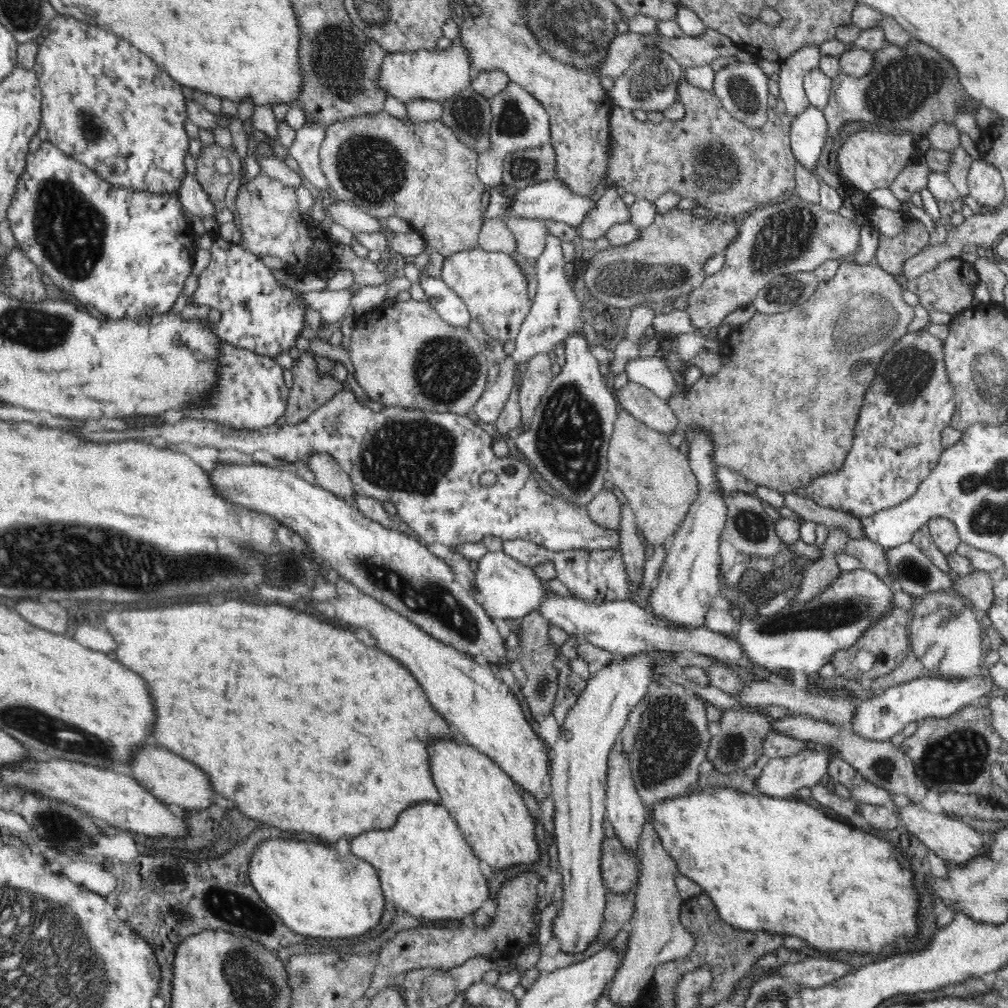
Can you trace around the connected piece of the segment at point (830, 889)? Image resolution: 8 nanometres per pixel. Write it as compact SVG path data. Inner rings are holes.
M706 787L689 795L664 799L651 807L652 826L655 827L663 847L674 859L681 875L687 876L701 886L717 908L720 918L740 931L768 931L776 935L798 936L810 947L826 952L850 950L850 952L872 952L878 954L882 946L894 944L898 938L914 938L918 934L918 890L914 886L914 874L910 861L886 840L866 833L860 829L852 829L844 823L831 819L822 811L804 804L802 800L793 798L776 798L760 792L746 793L734 787Z

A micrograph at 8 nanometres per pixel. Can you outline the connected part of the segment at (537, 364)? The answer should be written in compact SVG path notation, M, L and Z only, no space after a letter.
M549 353L535 354L526 362L519 388L520 413L522 413L520 424L525 423L526 431L533 419L537 404L554 377L551 366L552 361Z

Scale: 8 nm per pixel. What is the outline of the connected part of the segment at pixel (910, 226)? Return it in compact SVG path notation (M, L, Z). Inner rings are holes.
M908 217L903 230L894 237L880 234L874 263L890 274L902 274L904 261L930 243L930 233L922 221Z

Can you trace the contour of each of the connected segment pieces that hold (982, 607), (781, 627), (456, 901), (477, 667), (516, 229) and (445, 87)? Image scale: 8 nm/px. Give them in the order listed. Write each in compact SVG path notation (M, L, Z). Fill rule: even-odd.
M975 569L972 574L959 576L950 590L962 596L978 613L986 613L992 606L994 588L989 573Z
M866 569L853 571L841 571L837 578L825 589L820 596L812 598L810 602L802 602L800 606L792 604L788 610L784 609L772 615L757 615L750 617L743 611L740 619L740 628L733 637L739 642L740 648L748 661L755 666L761 666L767 670L780 672L783 669L790 669L791 672L805 672L806 675L818 672L824 664L832 660L834 652L852 646L876 621L883 619L883 616L891 611L896 605L894 594L886 580L879 578L877 574Z
M422 802L422 806L405 808L389 829L366 831L349 843L352 853L377 870L388 905L399 906L419 920L454 919L471 924L472 914L489 898L478 857L443 805Z
M338 577L333 583L334 589L338 593L337 597L332 600L311 599L314 608L318 612L326 614L328 618L336 618L336 620L347 622L353 627L368 630L376 638L375 646L378 649L404 665L414 675L414 678L425 692L428 702L450 723L458 735L469 742L474 749L478 749L478 751L496 761L496 764L508 774L514 784L530 791L534 795L534 799L541 805L545 801L544 798L546 798L546 793L542 791L542 780L549 771L549 756L544 743L538 739L533 729L532 721L517 690L506 685L490 663L477 661L472 656L454 649L454 646L442 643L436 637L430 636L408 618L362 593L344 577Z
M510 216L506 225L516 239L516 257L537 259L544 252L547 232L544 219Z
M457 40L447 50L420 50L412 53L388 53L384 56L381 76L377 81L386 96L394 96L405 106L410 100L444 101L471 85L474 74L465 47Z

